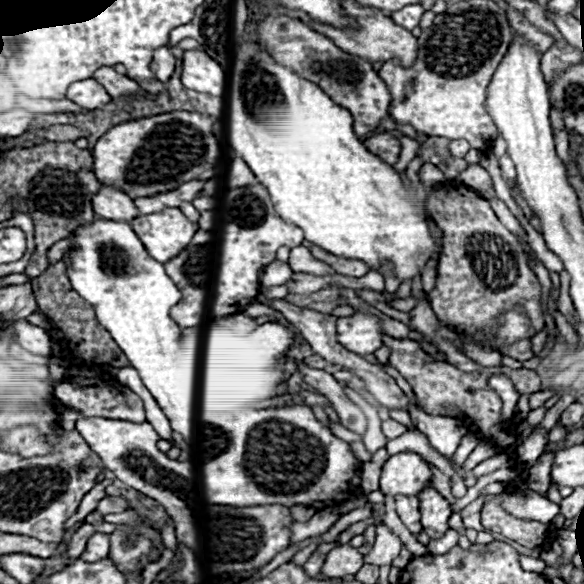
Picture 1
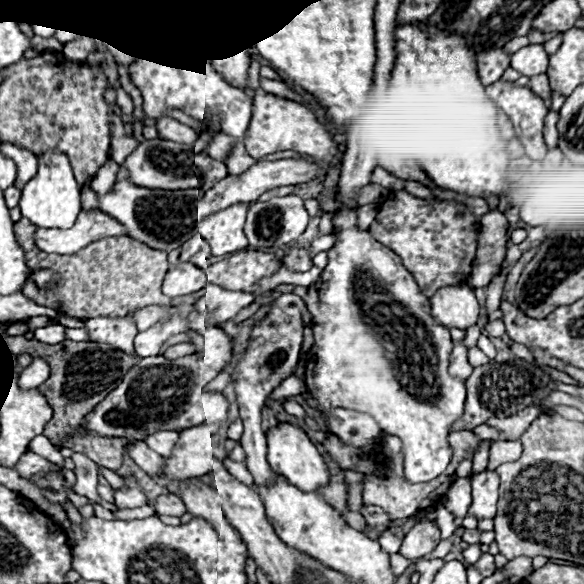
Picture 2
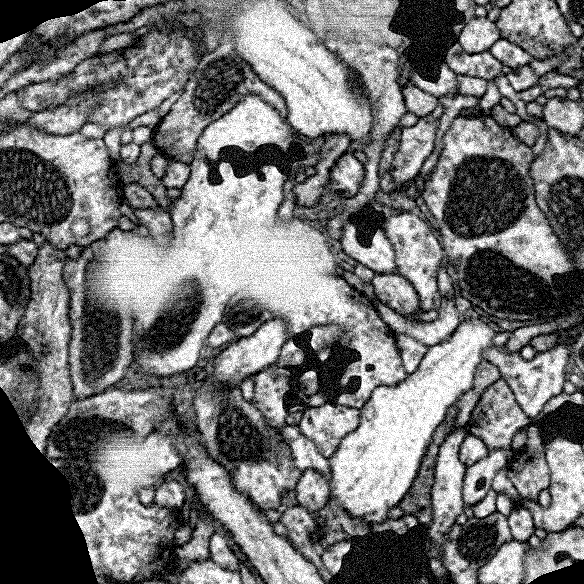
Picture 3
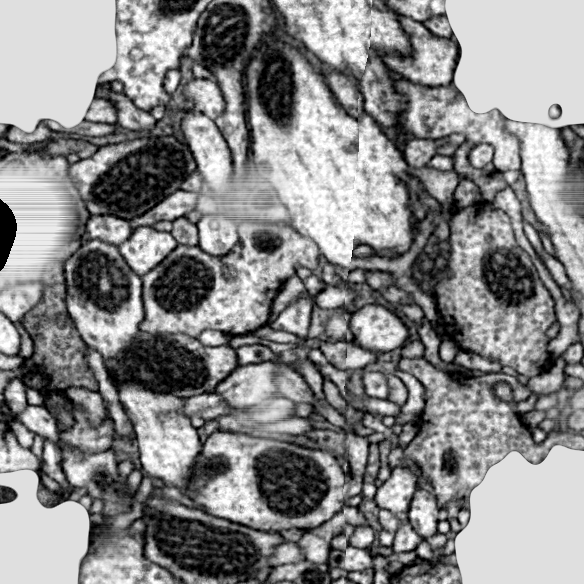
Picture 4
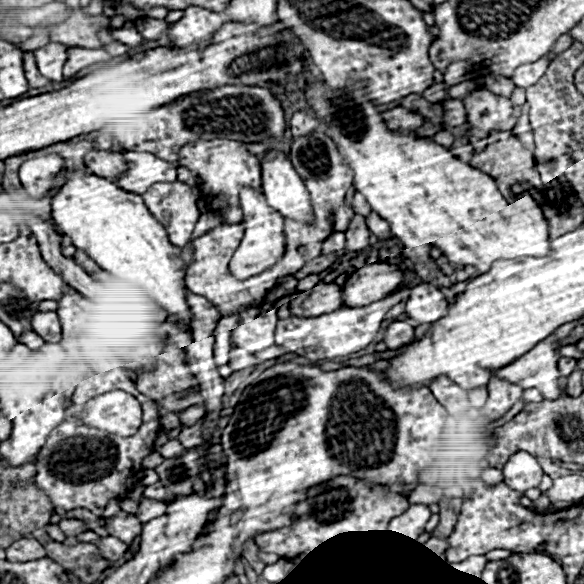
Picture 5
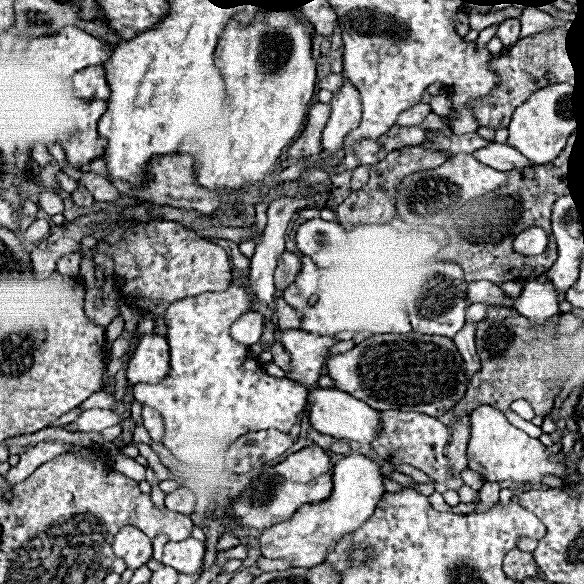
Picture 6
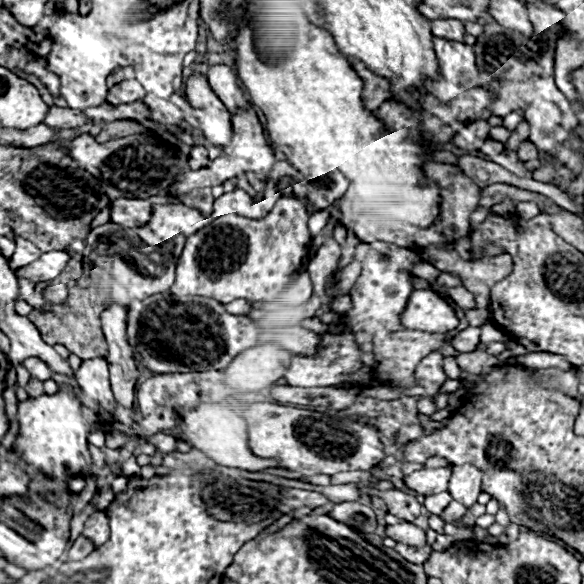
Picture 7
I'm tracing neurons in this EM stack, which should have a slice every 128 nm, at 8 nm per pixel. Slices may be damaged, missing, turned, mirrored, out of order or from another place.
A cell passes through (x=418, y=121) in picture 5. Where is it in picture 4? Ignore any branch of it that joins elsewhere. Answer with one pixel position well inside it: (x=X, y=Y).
(x=418, y=153)

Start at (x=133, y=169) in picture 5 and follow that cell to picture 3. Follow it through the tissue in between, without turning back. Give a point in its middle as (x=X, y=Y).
(x=306, y=456)

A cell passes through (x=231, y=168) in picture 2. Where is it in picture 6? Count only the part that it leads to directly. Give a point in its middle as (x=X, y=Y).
(x=367, y=152)

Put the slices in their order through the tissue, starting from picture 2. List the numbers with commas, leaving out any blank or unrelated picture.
2, 6, 7, 4, 1, 3, 5

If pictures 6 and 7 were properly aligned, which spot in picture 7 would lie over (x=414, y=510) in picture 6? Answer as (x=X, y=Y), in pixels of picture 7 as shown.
(x=177, y=465)

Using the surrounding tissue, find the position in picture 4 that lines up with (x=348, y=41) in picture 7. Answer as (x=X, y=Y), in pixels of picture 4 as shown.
(x=336, y=70)

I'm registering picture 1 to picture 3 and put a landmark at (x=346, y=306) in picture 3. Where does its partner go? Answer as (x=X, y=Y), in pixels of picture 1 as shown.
(x=225, y=295)

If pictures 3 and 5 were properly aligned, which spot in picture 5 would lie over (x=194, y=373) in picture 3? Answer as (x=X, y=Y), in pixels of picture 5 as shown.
(x=270, y=95)

